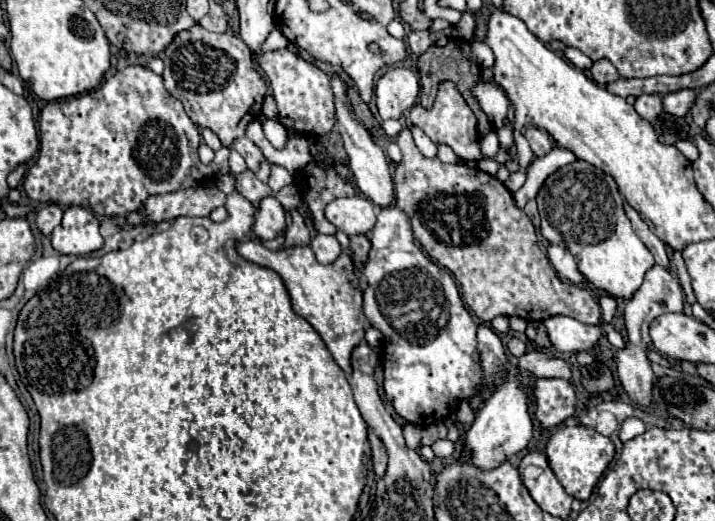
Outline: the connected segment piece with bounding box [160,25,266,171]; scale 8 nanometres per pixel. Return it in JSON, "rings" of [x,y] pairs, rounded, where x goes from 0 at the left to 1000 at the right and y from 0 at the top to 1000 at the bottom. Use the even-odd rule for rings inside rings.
{"rings":[[[280,48],[249,63],[243,79],[224,106],[229,117],[229,163],[232,175],[246,186],[263,225],[280,248],[297,248],[313,282],[333,290],[350,328],[361,328],[364,309],[369,305],[364,286],[344,263],[341,248],[347,232],[358,228],[355,186],[364,186],[364,198],[372,182],[372,159],[358,136],[350,94],[330,71],[324,60],[297,63]],[[344,225],[344,232],[341,232]]]}

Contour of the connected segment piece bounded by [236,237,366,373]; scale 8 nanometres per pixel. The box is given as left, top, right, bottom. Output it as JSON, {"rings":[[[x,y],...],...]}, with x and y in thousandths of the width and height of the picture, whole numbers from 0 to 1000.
{"rings":[[[341,455],[330,466],[333,486],[366,512],[383,516],[394,536],[408,574],[408,593],[414,605],[425,608],[442,639],[453,651],[470,697],[490,716],[490,678],[509,651],[509,601],[506,601],[506,559],[501,528],[492,516],[492,493],[478,486],[467,505],[450,509],[442,501],[434,470],[411,470],[394,478],[375,478],[364,459]]]}

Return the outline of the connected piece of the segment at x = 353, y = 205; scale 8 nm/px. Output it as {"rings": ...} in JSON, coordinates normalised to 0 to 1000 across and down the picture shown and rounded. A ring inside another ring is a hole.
{"rings":[[[473,378],[456,393],[456,420],[484,451],[515,447],[526,428],[526,409],[512,378]]]}

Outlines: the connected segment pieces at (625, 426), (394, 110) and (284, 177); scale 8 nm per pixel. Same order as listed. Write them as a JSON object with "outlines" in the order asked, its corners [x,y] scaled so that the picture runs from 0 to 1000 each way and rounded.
{"outlines":[[[[878,800],[878,804],[870,812],[864,839],[867,839],[870,850],[876,850],[876,846],[881,846],[884,839],[890,839],[890,835],[895,835],[895,831],[901,831],[901,827],[903,827],[901,808],[895,808],[892,800]]],[[[571,129],[545,132],[526,163],[526,202],[534,228],[557,228],[585,198],[585,140]]],[[[379,317],[379,334],[375,344],[375,359],[380,363],[380,367],[392,367],[397,355],[403,355],[403,351],[408,351],[408,336],[397,324],[397,321],[392,317]]]]}

